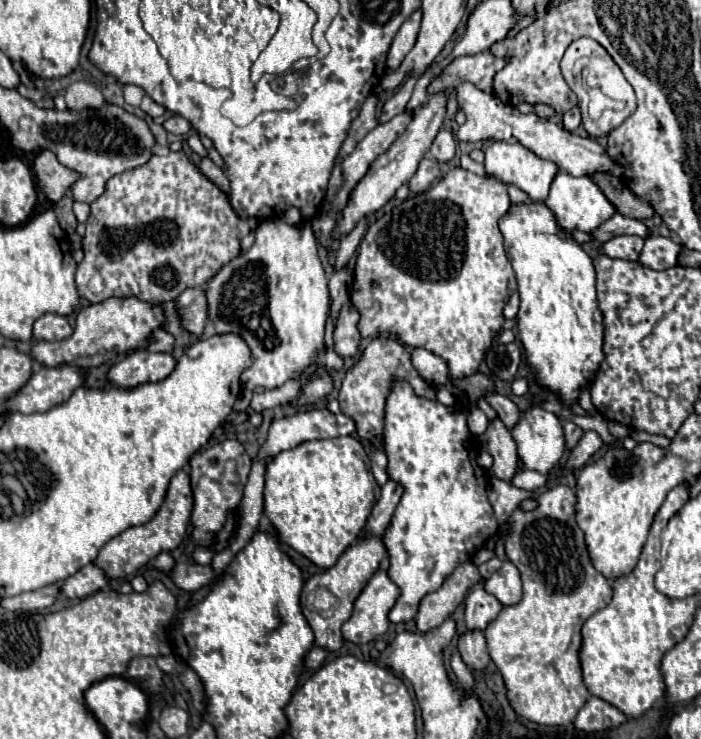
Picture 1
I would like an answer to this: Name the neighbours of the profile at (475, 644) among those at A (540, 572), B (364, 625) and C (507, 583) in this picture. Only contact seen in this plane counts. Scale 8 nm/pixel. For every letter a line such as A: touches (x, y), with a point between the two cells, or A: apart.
A: touches (486, 646)
B: apart
C: apart

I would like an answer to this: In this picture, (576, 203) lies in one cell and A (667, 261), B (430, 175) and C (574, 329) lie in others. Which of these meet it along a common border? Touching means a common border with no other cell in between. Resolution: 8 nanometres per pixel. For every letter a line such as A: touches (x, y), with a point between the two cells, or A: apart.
A: apart
B: apart
C: touches (554, 216)

